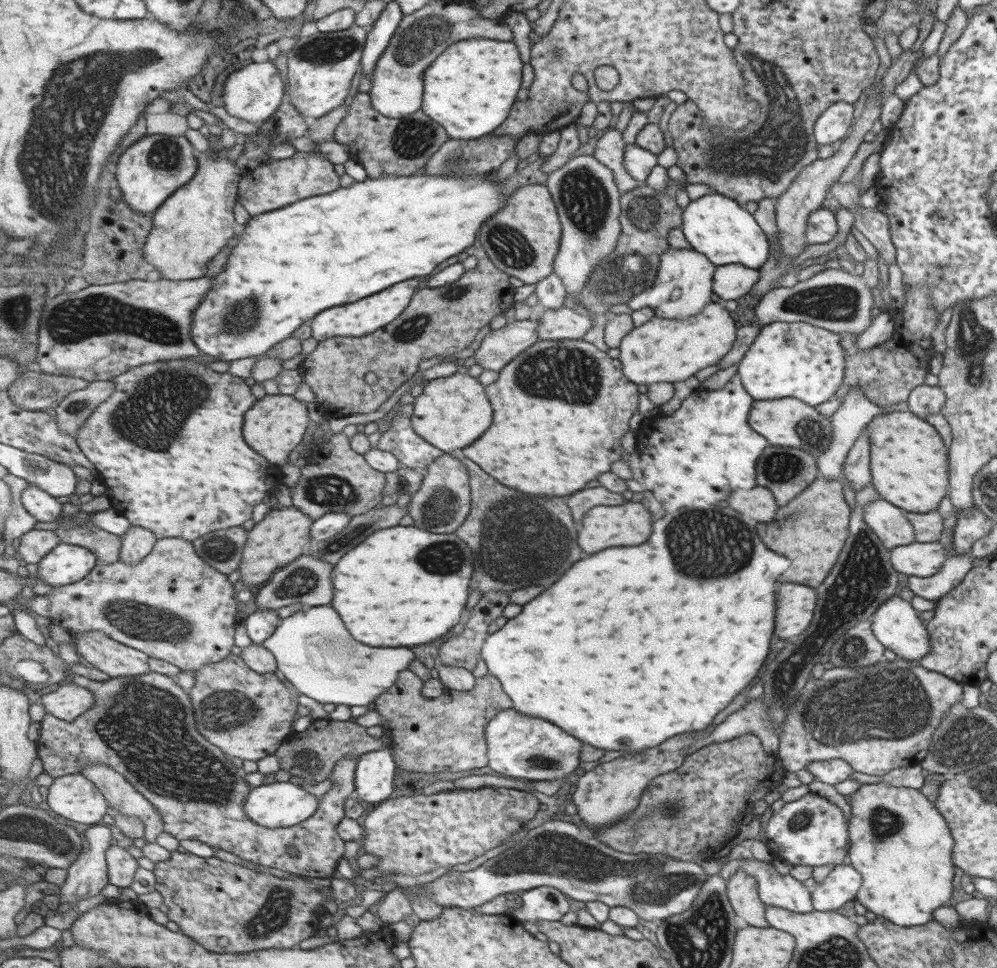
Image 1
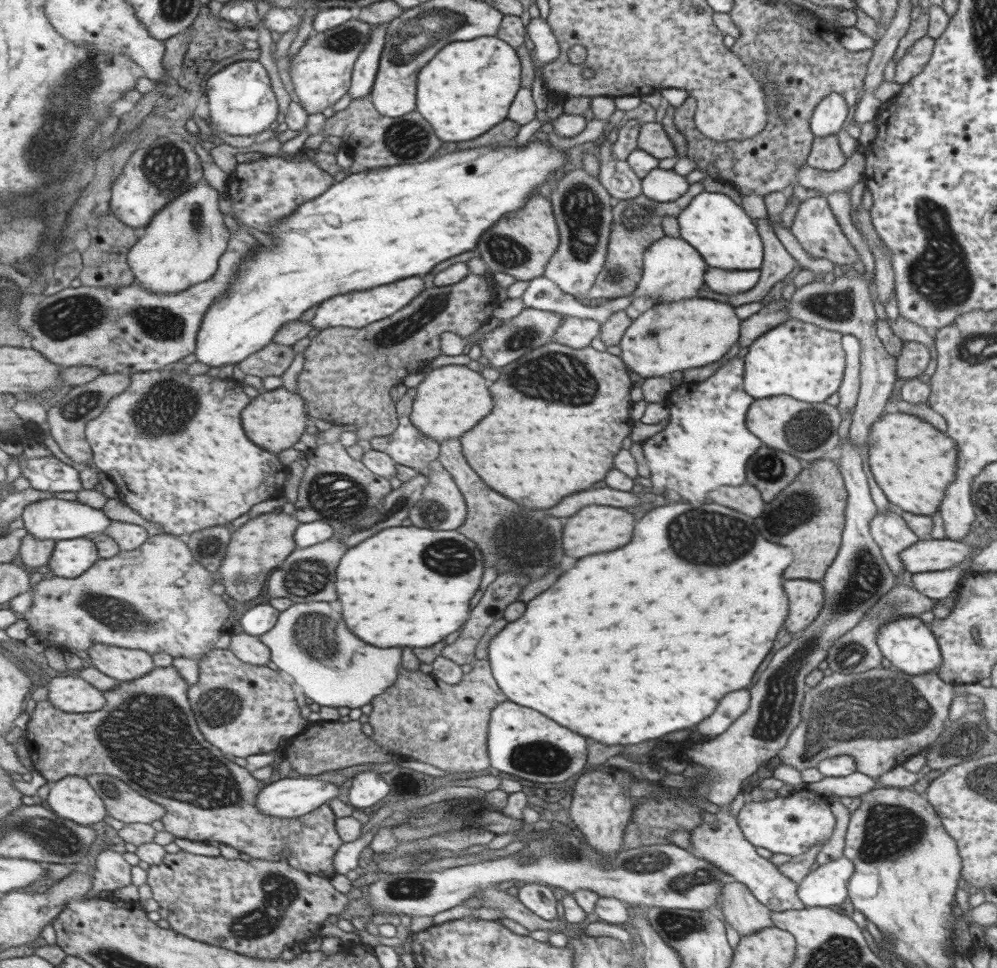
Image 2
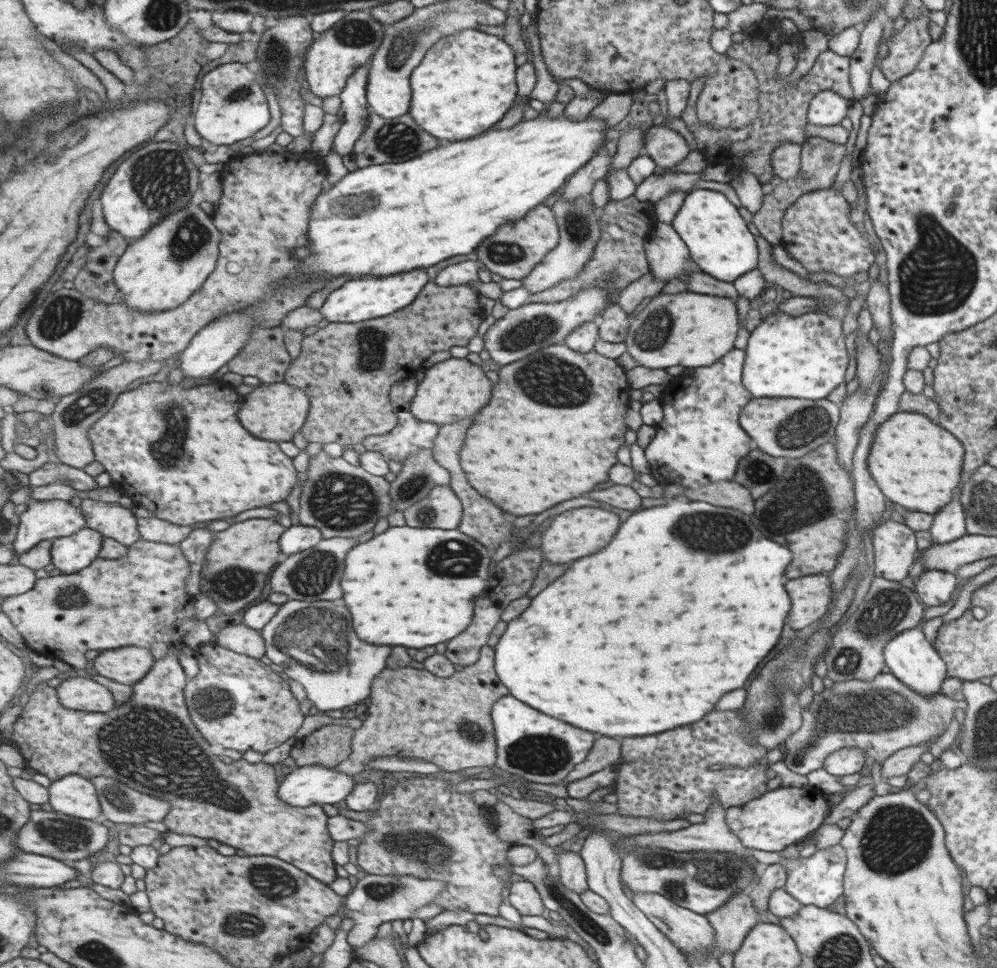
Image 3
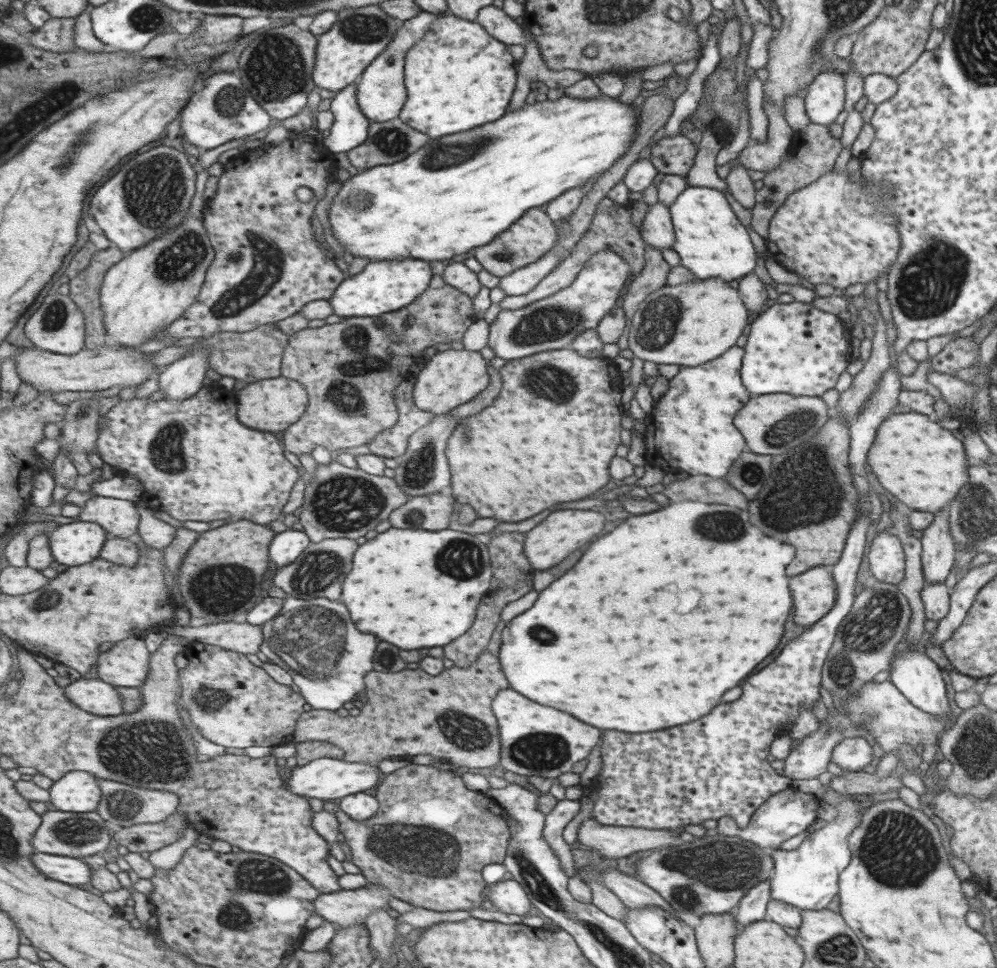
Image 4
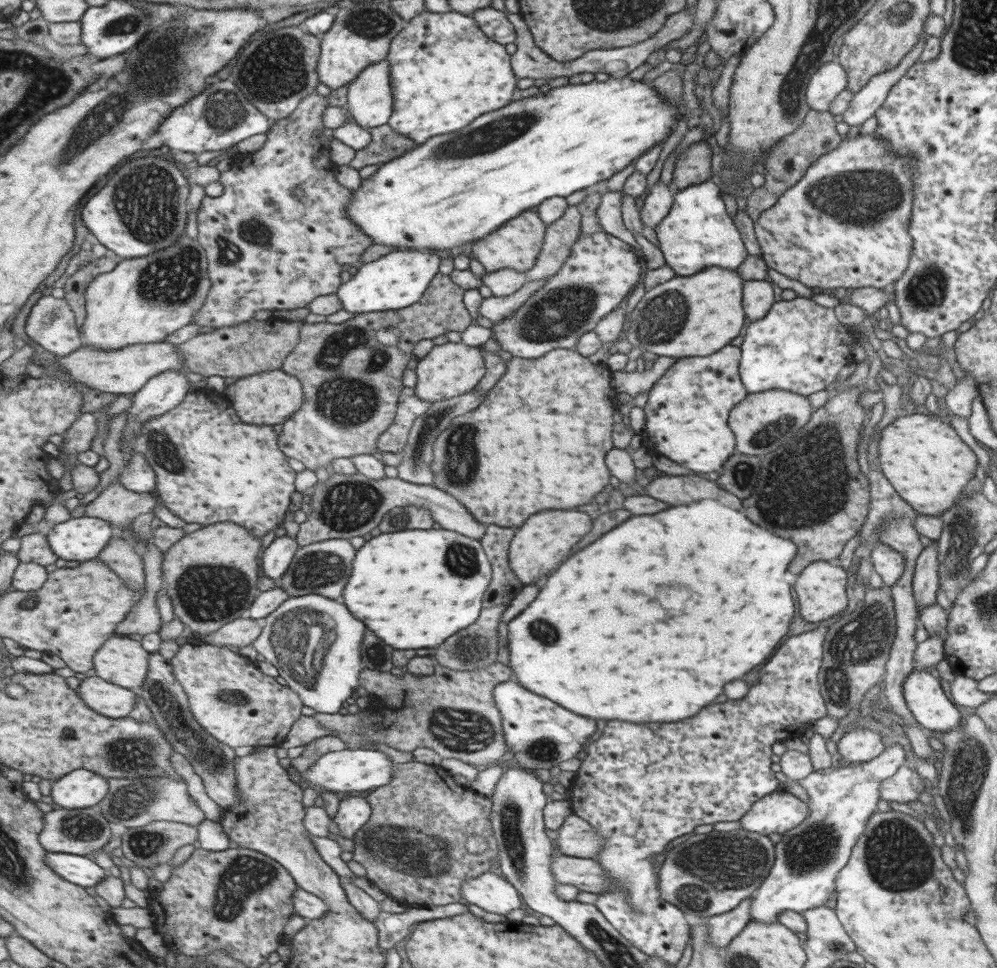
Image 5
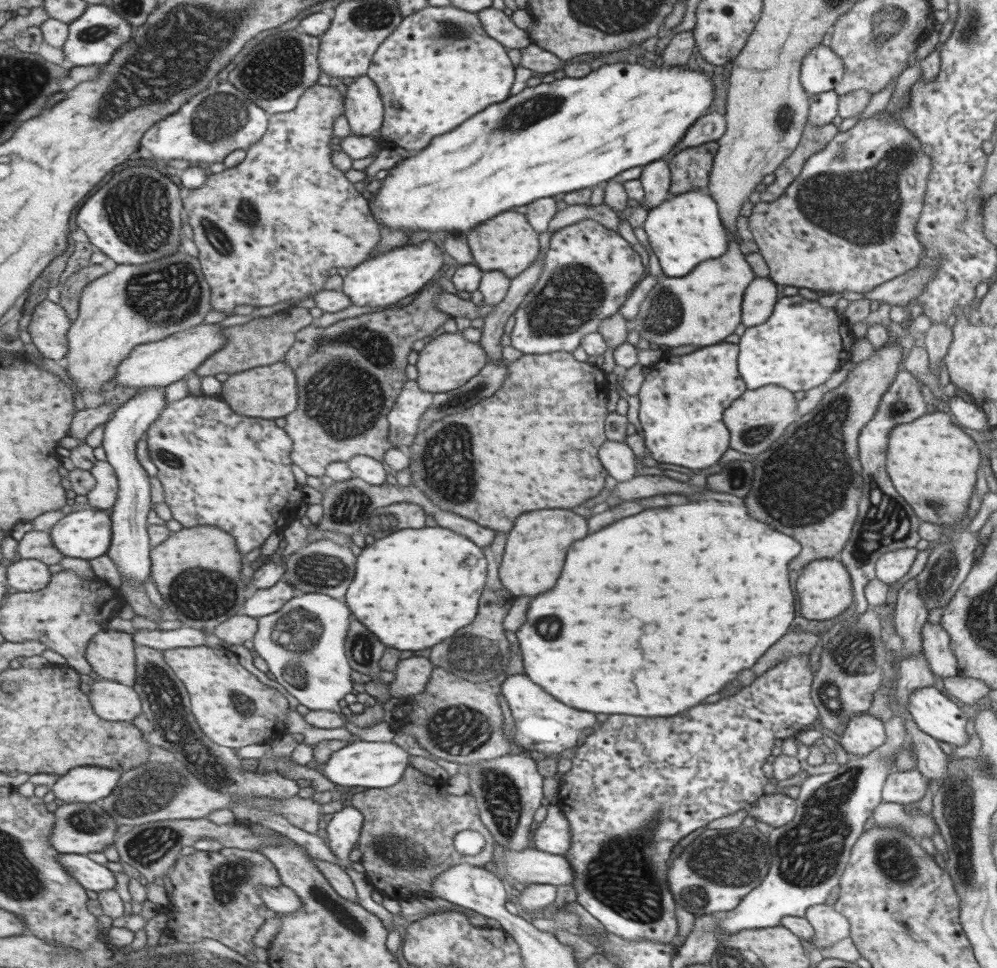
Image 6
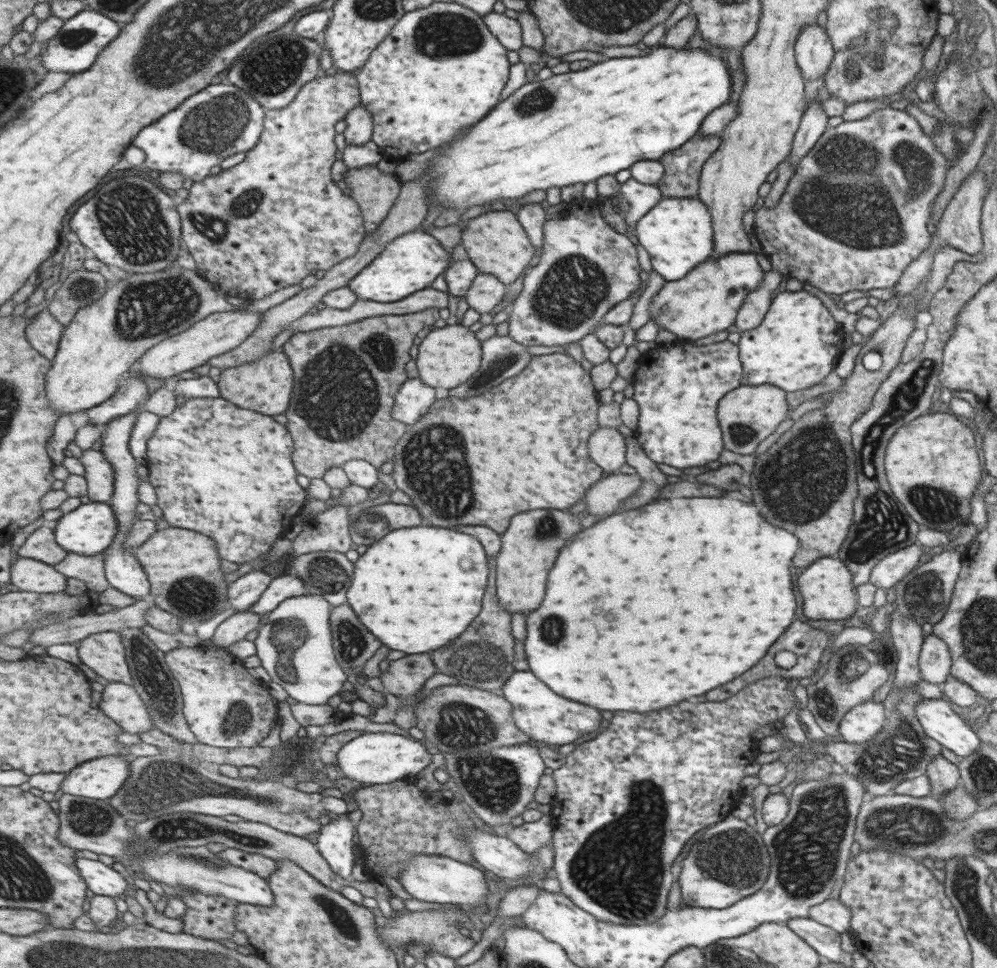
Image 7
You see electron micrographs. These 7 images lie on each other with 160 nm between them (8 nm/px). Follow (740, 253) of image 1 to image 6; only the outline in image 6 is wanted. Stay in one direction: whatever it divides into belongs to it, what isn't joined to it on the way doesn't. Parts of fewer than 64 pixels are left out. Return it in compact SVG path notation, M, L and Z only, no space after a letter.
M693 189L673 195L670 200L647 211L642 230L660 264L663 276L685 276L703 260L719 258L728 252L727 234L716 201L705 189Z

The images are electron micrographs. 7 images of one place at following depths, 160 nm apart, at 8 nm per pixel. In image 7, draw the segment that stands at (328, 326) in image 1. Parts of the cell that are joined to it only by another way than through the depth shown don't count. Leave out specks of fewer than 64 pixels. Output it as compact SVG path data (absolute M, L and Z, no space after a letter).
M418 229L406 232L389 242L370 266L357 274L354 280L350 280L350 287L358 294L359 299L377 302L401 300L413 292L424 289L431 280L435 280L443 270L446 270L447 264L449 254L443 250L441 243Z

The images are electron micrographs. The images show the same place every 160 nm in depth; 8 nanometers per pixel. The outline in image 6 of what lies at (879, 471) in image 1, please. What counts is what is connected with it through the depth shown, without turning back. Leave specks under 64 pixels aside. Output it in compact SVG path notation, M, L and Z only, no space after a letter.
M936 410L913 422L897 424L889 432L889 476L893 476L897 492L913 504L919 520L942 526L951 525L955 520L959 522L957 516L967 508L981 462L973 440L949 420L949 414Z

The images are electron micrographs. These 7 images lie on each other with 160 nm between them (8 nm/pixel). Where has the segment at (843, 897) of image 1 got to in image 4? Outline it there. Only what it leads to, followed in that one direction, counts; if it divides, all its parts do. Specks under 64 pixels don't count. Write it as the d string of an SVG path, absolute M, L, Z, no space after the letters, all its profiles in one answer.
M850 800L837 803L833 806L837 811L837 817L831 821L818 823L816 826L809 829L808 835L799 844L799 847L794 850L774 849L770 851L770 856L773 856L773 876L770 877L770 899L778 900L789 904L799 910L821 910L831 902L831 898L837 894L837 876L841 870L847 866L850 861L850 850L847 846L847 836L860 823L859 805L857 801Z

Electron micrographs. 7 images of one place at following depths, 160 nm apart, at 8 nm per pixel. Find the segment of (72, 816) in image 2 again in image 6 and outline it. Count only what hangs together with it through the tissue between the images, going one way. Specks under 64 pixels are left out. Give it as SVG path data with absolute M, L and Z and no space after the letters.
M102 766L77 767L64 774L51 790L65 803L97 803L113 794L122 773Z

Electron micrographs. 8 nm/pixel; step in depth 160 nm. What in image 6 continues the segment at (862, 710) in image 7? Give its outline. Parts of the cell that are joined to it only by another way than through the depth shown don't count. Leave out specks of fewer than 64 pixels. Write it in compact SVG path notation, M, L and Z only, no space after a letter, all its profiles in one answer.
M870 714L852 715L842 726L839 744L853 757L867 756L887 742L884 723Z

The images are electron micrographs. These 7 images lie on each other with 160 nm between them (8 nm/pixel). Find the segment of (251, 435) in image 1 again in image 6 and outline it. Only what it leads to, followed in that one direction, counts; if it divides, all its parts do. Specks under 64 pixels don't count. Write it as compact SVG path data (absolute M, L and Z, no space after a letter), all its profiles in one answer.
M286 361L231 374L223 383L223 392L221 392L223 398L229 400L229 404L233 404L233 410L243 416L251 416L251 418L257 416L257 392L261 394L259 402L263 402L263 412L273 414L273 416L263 416L263 418L286 418L297 410L297 404L299 404L298 376Z

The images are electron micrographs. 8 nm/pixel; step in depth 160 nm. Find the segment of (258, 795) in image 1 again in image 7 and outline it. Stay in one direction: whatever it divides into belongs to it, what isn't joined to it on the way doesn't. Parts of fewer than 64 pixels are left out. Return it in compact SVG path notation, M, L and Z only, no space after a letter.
M366 732L343 746L338 754L337 765L344 776L351 780L379 785L401 779L412 779L419 774L419 770L423 770L430 763L429 755L431 754L427 754L427 750L413 738L393 733Z

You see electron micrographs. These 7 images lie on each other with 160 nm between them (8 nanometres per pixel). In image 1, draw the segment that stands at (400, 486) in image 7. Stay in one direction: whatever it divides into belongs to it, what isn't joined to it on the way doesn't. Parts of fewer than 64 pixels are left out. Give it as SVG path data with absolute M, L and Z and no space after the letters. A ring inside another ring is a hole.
M539 338L531 347L527 347L511 362L505 364L504 368L498 372L497 380L485 385L485 392L489 392L489 400L493 400L493 412L497 412L497 420L493 420L493 428L489 428L489 432L485 432L485 436L481 436L481 440L477 440L477 444L473 444L473 448L461 449L459 453L467 461L475 462L479 468L485 468L485 472L489 472L489 476L497 476L497 480L501 480L501 484L509 484L509 488L517 488L519 492L529 492L529 494L537 494L537 496L567 496L567 494L573 494L573 492L585 488L585 484L589 480L595 480L599 474L609 472L611 462L619 461L621 458L619 438L627 432L627 422L637 408L637 396L639 396L637 385L621 374L619 359L609 358L605 352L599 351L593 344L582 339L541 340ZM591 370L599 372L597 380L593 380L593 382L589 382Z

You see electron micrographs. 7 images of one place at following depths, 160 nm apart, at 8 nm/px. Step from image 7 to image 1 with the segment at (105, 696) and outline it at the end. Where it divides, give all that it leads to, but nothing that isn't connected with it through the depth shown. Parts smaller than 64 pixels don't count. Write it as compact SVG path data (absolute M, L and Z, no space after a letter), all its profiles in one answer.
M70 683L43 692L41 703L48 714L65 721L75 721L96 702L91 690Z

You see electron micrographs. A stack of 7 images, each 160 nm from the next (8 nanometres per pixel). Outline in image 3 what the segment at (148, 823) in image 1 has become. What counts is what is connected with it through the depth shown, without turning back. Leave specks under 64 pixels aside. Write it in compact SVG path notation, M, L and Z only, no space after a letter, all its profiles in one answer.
M98 776L92 781L100 793L103 818L108 818L119 828L124 824L161 822L171 812L170 802L139 792L114 778Z

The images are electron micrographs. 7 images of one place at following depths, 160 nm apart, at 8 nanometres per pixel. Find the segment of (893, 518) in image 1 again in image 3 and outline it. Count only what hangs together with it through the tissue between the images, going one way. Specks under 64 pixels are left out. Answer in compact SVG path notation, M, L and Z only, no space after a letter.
M891 519L877 522L871 531L873 575L898 583L908 575L917 554L914 531Z

